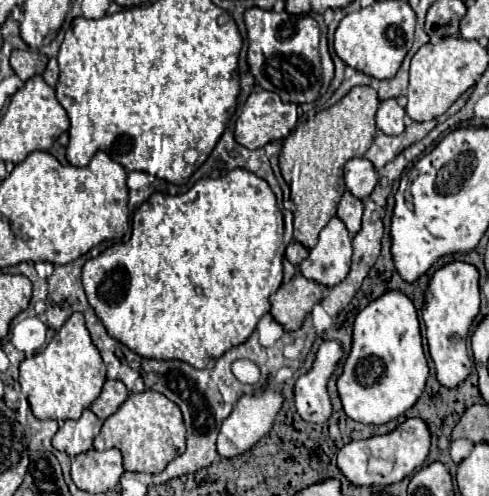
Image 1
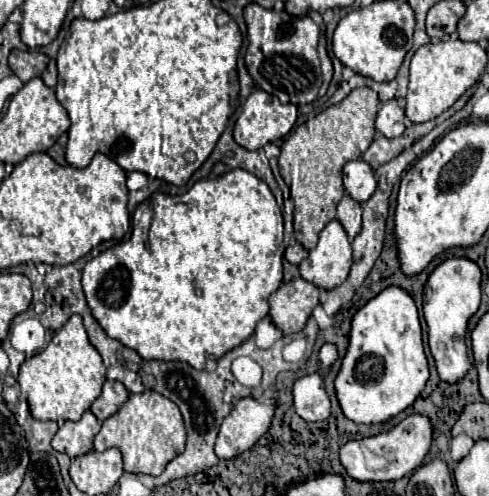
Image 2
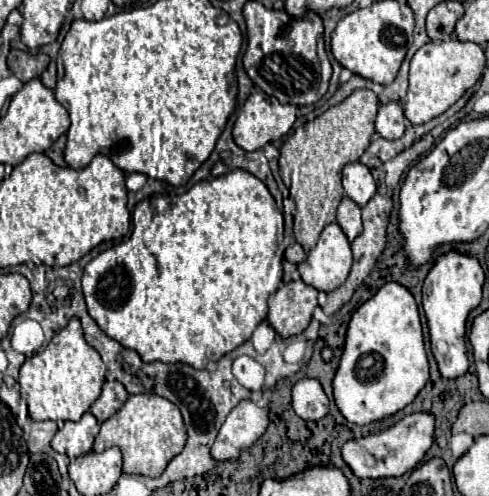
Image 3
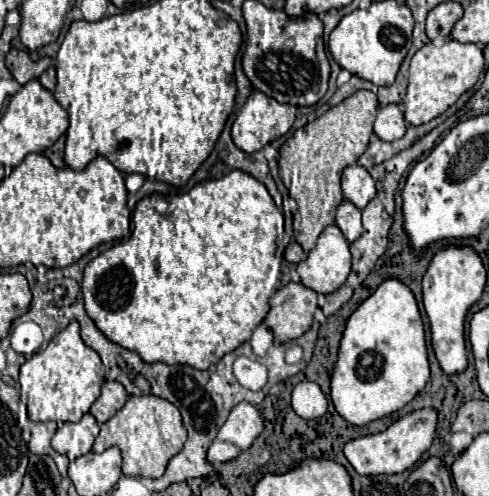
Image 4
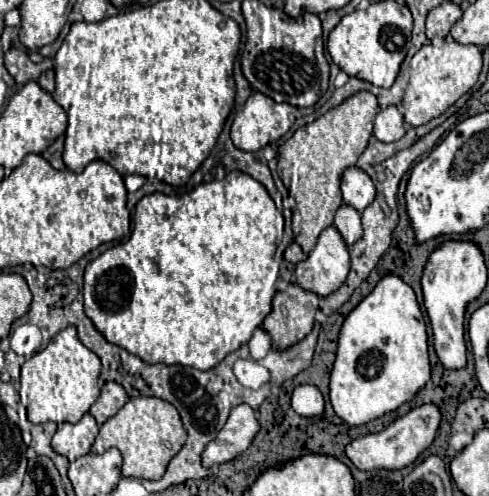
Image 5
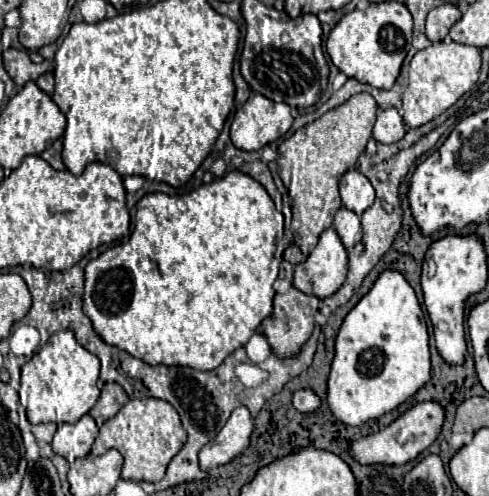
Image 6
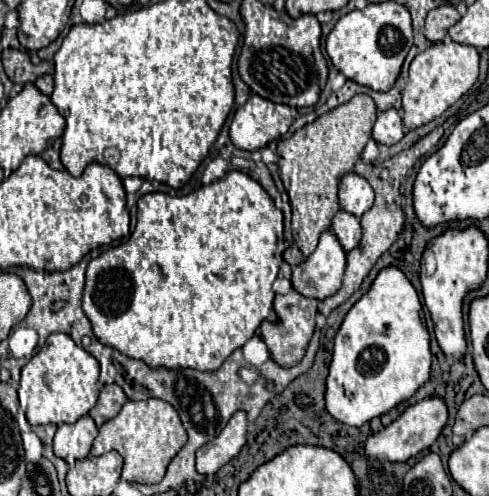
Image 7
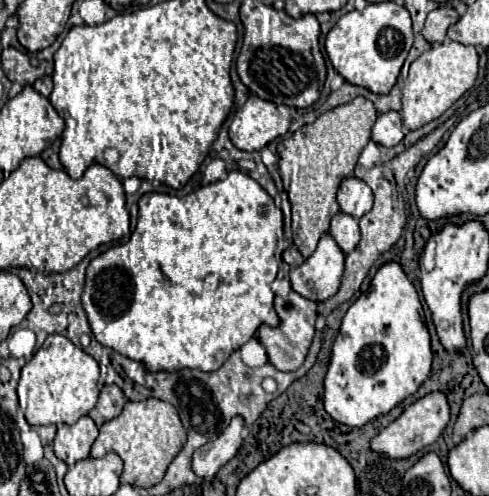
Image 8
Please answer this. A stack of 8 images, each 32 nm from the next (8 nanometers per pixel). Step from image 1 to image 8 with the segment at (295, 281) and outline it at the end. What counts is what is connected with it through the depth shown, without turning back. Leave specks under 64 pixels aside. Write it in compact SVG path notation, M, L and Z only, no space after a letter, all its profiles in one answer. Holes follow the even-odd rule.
M292 290L286 298L276 296L274 310L276 310L276 314L280 318L280 324L276 328L272 328L268 324L262 324L258 328L258 340L266 346L270 364L274 364L278 370L290 372L290 370L296 370L298 366L302 366L302 362L304 362L304 358L308 354L308 348L310 348L310 342L314 338L316 302L308 300L308 298L304 298L304 296L300 296L298 292Z

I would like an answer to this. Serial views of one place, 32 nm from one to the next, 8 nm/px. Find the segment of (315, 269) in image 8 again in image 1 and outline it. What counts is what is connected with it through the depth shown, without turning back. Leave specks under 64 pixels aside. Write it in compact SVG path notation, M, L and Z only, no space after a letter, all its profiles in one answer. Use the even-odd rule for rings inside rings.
M334 216L320 232L318 244L310 250L310 256L300 264L302 276L324 286L340 284L350 272L352 240L344 222Z

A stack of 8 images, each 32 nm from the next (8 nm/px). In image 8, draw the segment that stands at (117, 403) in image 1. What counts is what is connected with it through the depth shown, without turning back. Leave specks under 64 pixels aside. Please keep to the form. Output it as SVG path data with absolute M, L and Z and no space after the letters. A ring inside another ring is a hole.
M110 384L110 386L104 386L104 388L102 388L100 398L98 398L98 404L90 410L88 416L90 416L98 426L102 426L104 422L116 418L116 416L122 412L124 404L126 404L124 392L122 392L116 384Z

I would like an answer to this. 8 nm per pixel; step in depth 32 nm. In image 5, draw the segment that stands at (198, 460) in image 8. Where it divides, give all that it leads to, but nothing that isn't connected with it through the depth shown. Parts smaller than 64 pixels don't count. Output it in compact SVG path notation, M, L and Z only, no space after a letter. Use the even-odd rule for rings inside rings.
M238 404L230 412L230 418L226 420L224 428L218 432L216 440L212 440L206 446L202 454L204 466L212 466L214 462L234 460L238 454L248 450L258 430L260 430L260 422L256 410L250 408L248 404Z

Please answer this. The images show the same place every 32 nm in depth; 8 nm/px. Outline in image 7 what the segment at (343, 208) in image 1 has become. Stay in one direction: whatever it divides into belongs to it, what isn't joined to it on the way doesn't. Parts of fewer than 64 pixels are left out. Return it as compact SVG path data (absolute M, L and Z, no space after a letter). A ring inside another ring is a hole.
M338 210L336 212L336 216L332 220L332 230L338 236L338 240L340 240L340 244L342 244L342 248L346 252L352 250L360 242L360 238L362 238L360 220L354 214L346 212L346 210Z

